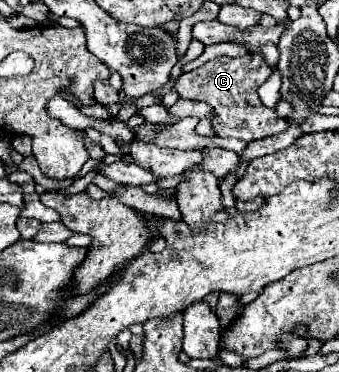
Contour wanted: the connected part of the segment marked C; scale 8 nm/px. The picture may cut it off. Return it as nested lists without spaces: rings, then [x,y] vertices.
[[[246,54],[240,58],[218,56],[192,72],[180,74],[174,88],[180,94],[180,98],[202,100],[214,108],[212,128],[218,136],[230,136],[230,138],[240,138],[244,142],[250,142],[264,136],[272,136],[286,128],[286,120],[280,118],[276,110],[266,108],[260,102],[256,92],[268,80],[270,74],[272,68],[264,64],[262,58],[256,54]]]

